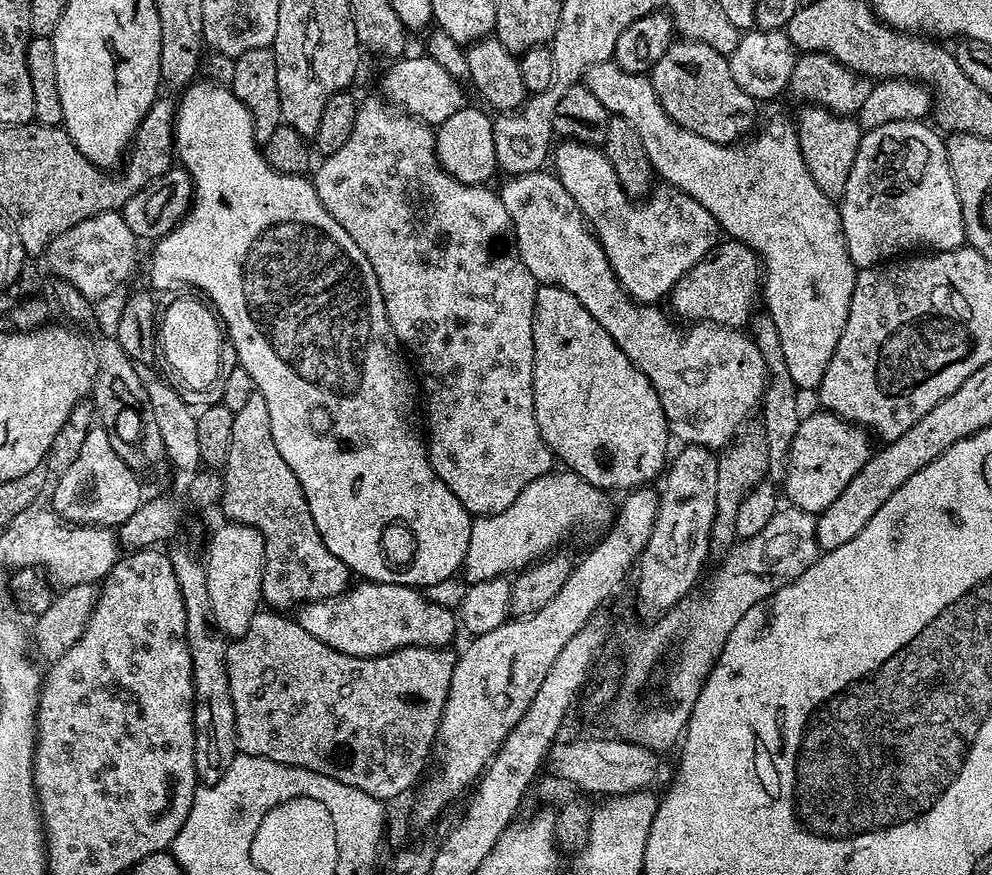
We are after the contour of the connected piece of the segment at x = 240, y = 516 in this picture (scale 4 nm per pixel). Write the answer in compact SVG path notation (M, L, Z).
M260 392L250 394L250 399L242 405L242 410L236 412L234 418L234 434L230 438L230 454L226 458L226 462L222 468L222 479L224 481L224 494L220 497L219 507L224 508L224 512L229 521L233 524L250 524L258 529L264 539L264 577L262 578L262 594L264 595L263 603L272 610L292 610L297 606L312 604L315 600L325 600L331 596L336 596L340 592L344 592L350 586L350 573L348 567L336 558L334 554L326 548L326 542L322 540L322 534L318 530L318 526L314 524L314 518L310 512L310 506L306 500L306 494L298 478L294 474L294 470L290 470L290 466L286 466L286 458L282 458L282 454L278 454L278 446L274 446L274 434L270 434L270 406L266 402L266 398L262 398Z

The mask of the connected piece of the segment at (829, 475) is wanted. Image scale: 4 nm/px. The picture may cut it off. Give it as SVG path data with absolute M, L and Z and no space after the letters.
M815 411L801 419L798 434L794 434L782 492L788 495L787 503L791 507L819 514L838 498L838 494L842 494L842 490L846 490L846 486L850 486L850 478L863 470L873 454L874 445L869 433L860 425L851 424L833 412Z

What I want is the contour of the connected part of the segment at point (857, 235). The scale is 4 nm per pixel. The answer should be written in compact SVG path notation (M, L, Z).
M910 119L886 122L886 126L869 128L860 137L858 158L854 158L854 166L850 166L844 195L838 200L844 241L857 269L874 268L913 250L945 252L965 247L962 206L950 170L948 145L935 127L926 125Z

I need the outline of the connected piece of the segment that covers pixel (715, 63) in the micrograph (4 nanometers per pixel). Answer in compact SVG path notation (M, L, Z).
M677 39L658 58L650 79L662 110L678 126L715 144L734 144L741 139L740 128L758 116L758 104L730 74L728 56L697 40Z

